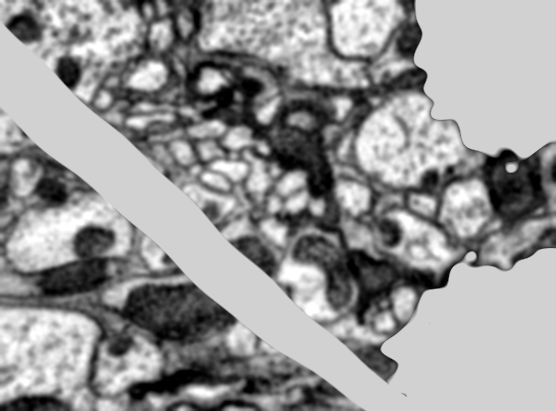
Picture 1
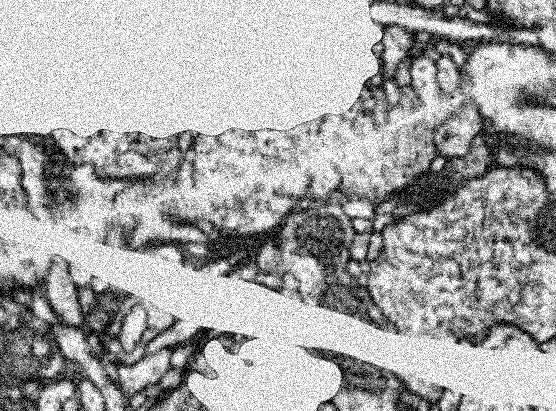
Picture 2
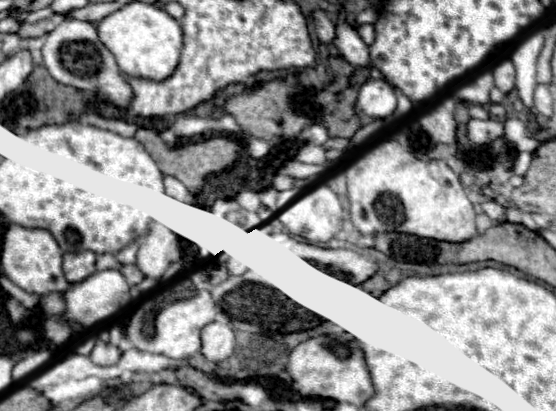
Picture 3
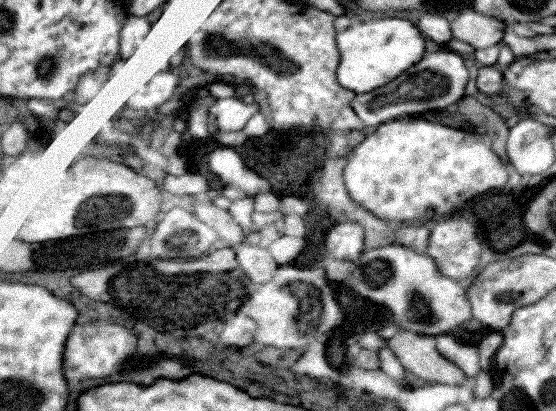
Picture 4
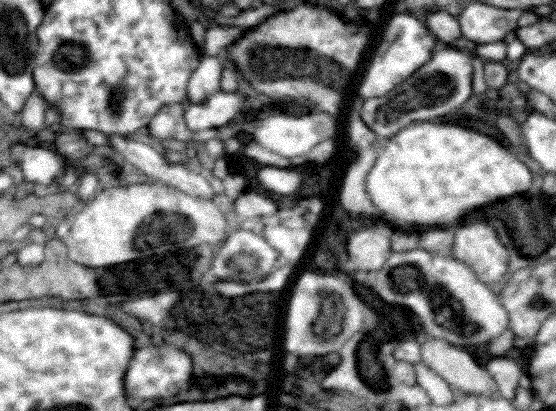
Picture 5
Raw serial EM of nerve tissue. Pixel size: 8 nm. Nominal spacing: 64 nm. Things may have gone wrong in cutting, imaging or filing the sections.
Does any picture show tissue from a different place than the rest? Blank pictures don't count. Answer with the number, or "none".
2

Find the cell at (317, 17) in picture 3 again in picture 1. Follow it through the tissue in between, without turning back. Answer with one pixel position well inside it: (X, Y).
(185, 22)

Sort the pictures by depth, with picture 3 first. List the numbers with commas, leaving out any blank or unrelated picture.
3, 1, 4, 5

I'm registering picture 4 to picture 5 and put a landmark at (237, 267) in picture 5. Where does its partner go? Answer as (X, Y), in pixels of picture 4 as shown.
(174, 247)

